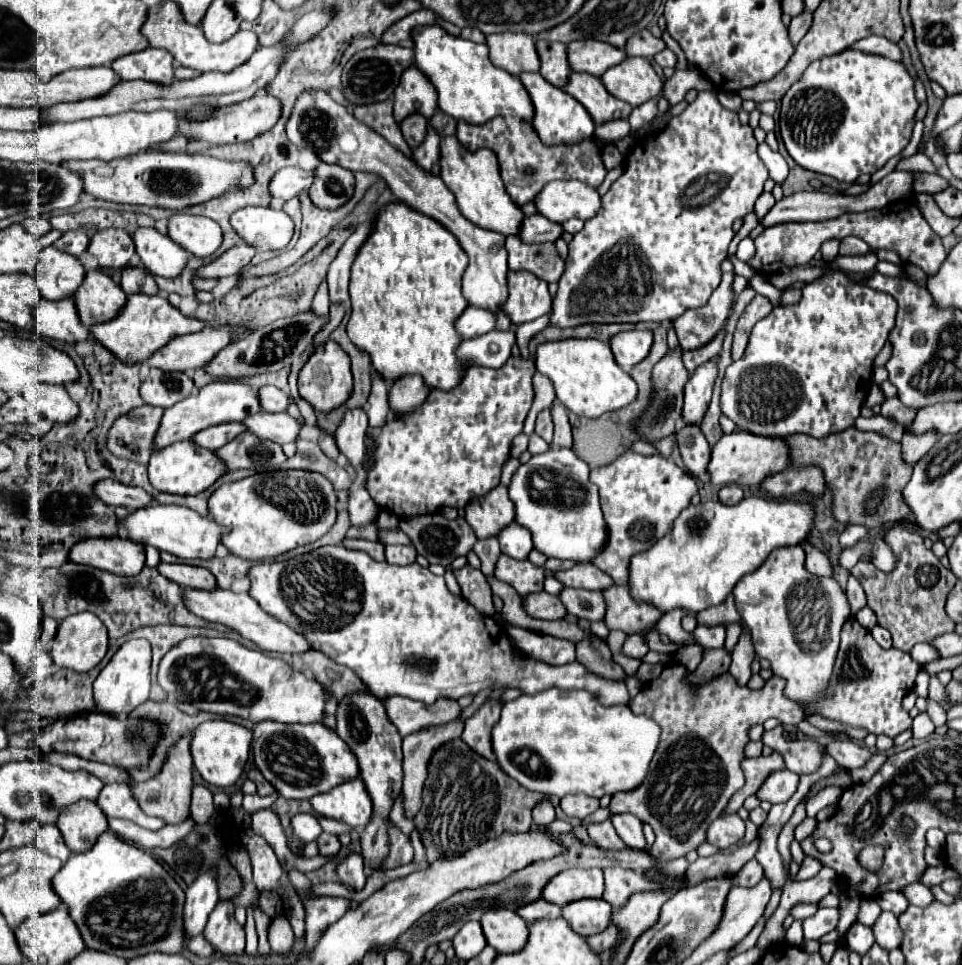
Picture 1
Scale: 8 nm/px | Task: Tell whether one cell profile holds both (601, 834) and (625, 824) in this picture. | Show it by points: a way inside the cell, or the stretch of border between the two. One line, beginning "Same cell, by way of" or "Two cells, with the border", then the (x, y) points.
Two cells, with the border (610, 818), (615, 829), (617, 830), (617, 835), (619, 835), (619, 837), (623, 840), (623, 843), (625, 843), (627, 847)

